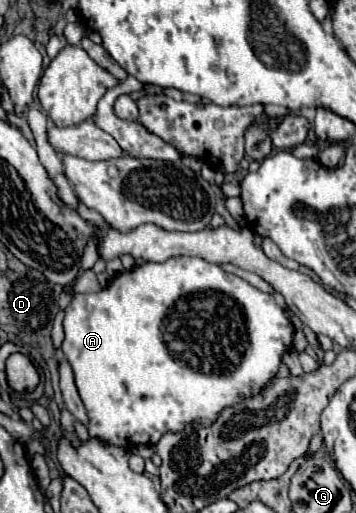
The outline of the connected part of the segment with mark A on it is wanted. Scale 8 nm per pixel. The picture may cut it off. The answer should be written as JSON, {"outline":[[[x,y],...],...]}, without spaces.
{"outline":[[[191,256],[169,258],[167,262],[161,262],[161,264],[145,262],[129,272],[121,272],[119,276],[115,276],[111,280],[111,284],[107,288],[103,288],[99,292],[75,294],[71,304],[65,308],[63,328],[65,328],[65,340],[63,340],[61,350],[75,372],[75,384],[77,384],[79,396],[89,414],[89,426],[87,426],[89,436],[115,444],[115,446],[123,446],[123,448],[131,448],[133,444],[155,446],[163,434],[183,432],[183,428],[189,422],[201,422],[203,426],[211,426],[225,408],[235,406],[235,404],[243,402],[245,398],[259,394],[279,372],[283,354],[287,350],[291,350],[293,332],[295,332],[293,324],[285,316],[285,310],[275,302],[275,298],[271,294],[257,290],[255,286],[251,286],[249,282],[245,282],[243,278],[239,278],[235,274],[223,272],[217,264],[209,264],[201,258],[191,258]]]}

